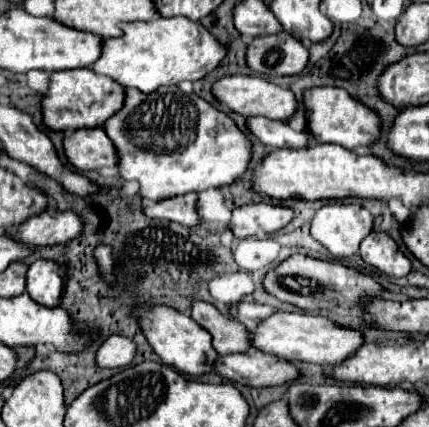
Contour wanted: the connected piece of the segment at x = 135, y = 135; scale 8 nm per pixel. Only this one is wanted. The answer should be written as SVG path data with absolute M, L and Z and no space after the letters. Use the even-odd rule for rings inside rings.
M190 81L178 87L180 90L162 86L150 94L126 88L122 110L104 122L104 130L120 156L120 176L138 180L144 198L156 200L230 186L248 170L252 160L252 140L228 114L191 94Z

